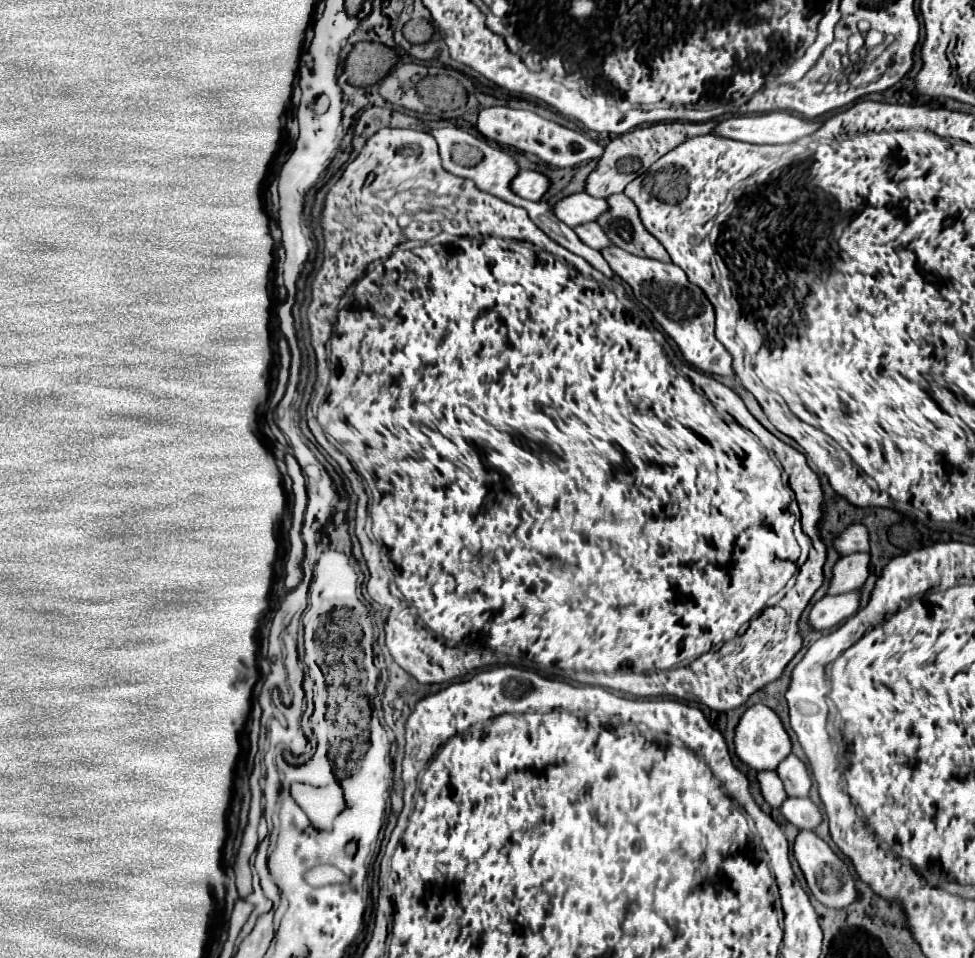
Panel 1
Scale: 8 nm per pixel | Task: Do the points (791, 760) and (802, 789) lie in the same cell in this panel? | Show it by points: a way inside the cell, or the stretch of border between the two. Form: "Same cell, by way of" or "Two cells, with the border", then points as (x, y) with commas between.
Same cell, by way of (798, 774)

